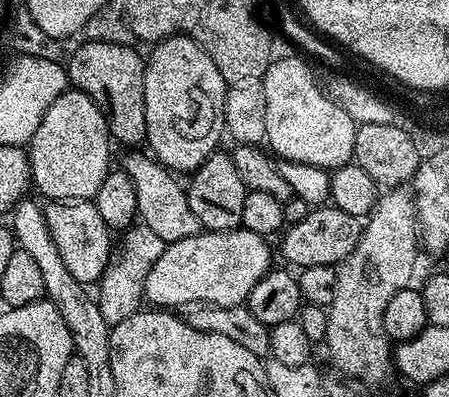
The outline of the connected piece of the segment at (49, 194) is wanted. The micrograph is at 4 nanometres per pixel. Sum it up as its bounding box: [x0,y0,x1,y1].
[26,90,110,202]

